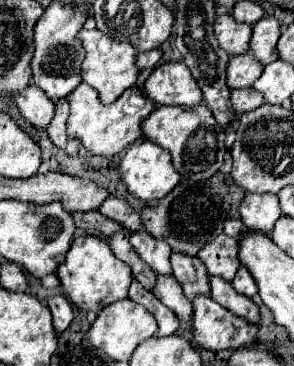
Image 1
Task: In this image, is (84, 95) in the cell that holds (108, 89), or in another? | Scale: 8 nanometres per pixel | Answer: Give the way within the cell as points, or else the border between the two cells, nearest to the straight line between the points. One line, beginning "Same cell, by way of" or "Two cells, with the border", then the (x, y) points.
Two cells, with the border (82, 81), (98, 92), (99, 100), (103, 104), (111, 104), (125, 90), (134, 87)

